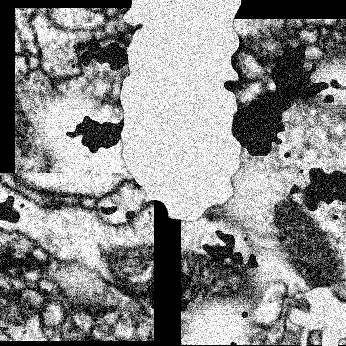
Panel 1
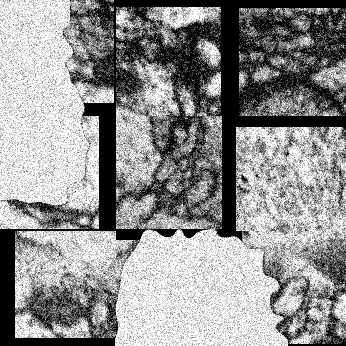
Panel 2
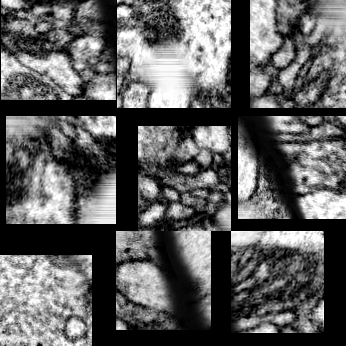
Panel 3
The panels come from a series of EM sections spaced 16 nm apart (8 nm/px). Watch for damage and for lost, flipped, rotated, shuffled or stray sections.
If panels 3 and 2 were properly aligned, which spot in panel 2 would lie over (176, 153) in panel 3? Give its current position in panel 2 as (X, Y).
(267, 14)

